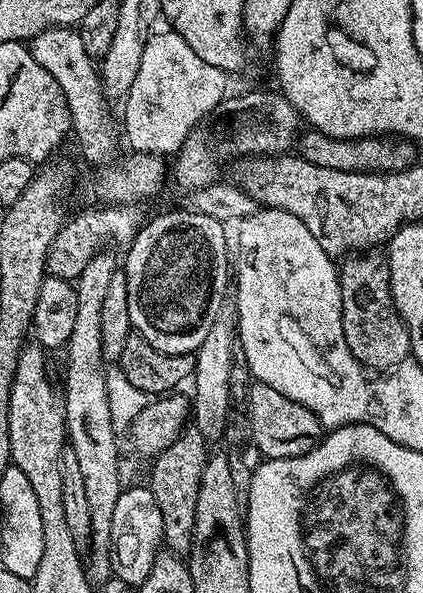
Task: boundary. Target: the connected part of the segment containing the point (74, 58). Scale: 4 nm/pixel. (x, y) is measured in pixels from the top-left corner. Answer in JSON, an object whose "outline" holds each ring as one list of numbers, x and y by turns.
{"outline":[[72,27,47,29,32,38,30,48,33,59,42,67,46,67,50,75,54,75,54,83,58,83,58,87,62,87,62,93,66,95,66,103,72,116,71,132,74,137,76,133,77,139,80,140,81,155,92,164,92,167,100,167,111,162,117,156,118,129,117,126,116,129,112,126,112,117,108,114,109,106,106,104,97,62,86,53,79,32]]}

